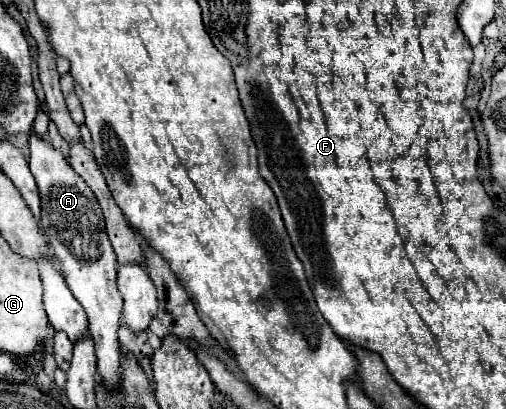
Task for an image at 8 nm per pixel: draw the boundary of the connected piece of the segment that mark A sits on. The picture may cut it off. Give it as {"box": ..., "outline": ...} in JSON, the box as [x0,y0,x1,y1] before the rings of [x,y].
{"box":[30,133,122,389],"outline":[[[34,133],[30,137],[30,171],[38,183],[42,197],[40,229],[60,263],[60,271],[70,285],[70,291],[88,315],[90,337],[96,345],[98,375],[108,389],[114,389],[114,385],[118,385],[120,381],[118,361],[122,353],[118,345],[118,325],[122,317],[122,295],[116,289],[118,263],[104,231],[102,209],[92,189],[64,161],[64,155],[50,143],[38,139]]]}

